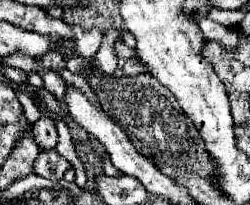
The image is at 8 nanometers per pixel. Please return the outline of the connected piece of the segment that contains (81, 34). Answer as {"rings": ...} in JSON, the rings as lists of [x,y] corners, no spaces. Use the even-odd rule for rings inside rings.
{"rings":[[[70,25],[76,37],[76,51],[80,57],[94,57],[102,41],[102,35],[94,31],[84,31],[79,25]]]}

